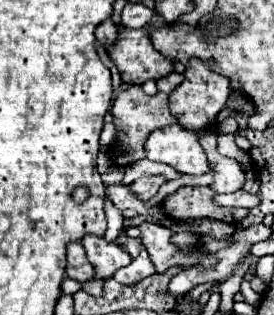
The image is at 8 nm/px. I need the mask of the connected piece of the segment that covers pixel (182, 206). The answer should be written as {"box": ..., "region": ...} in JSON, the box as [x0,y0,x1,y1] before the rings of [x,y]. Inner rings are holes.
{"box":[162,187,248,223],"region":[[[180,187],[176,193],[162,201],[162,209],[176,221],[194,219],[220,219],[226,223],[238,223],[248,215],[248,209],[226,209],[214,203],[214,191],[210,187]]]}

